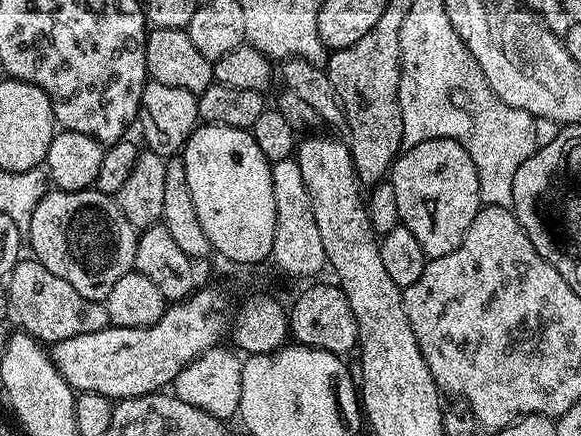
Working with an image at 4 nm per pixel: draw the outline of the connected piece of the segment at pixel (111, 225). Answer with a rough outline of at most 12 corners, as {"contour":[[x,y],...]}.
{"contour":[[49,190],[27,244],[103,302],[134,271],[138,229],[114,197]]}

